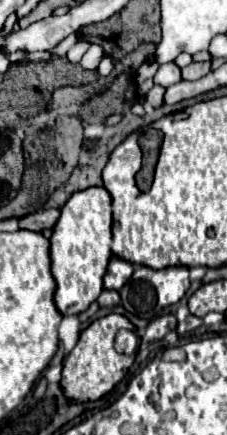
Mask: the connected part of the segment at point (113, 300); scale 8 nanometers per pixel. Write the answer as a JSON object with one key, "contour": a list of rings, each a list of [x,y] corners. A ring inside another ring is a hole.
{"contour":[[[104,290],[104,292],[98,296],[98,304],[100,304],[102,308],[118,306],[118,304],[120,304],[120,296],[118,296],[118,292],[114,292],[114,290]]]}

